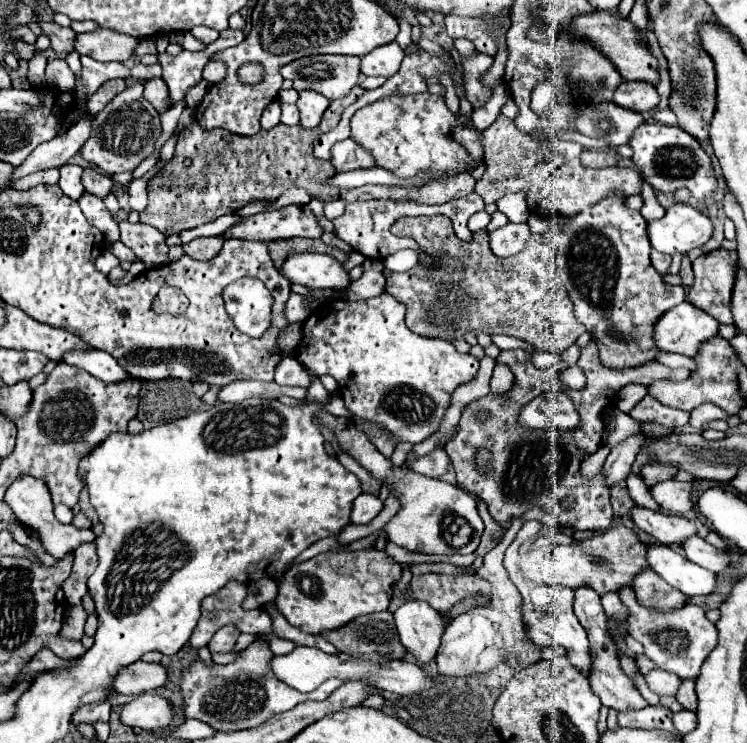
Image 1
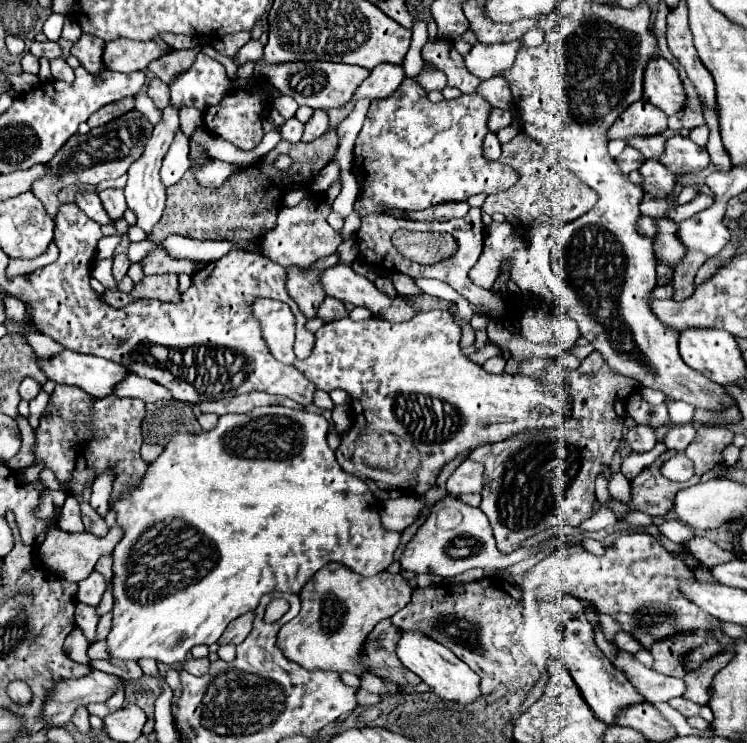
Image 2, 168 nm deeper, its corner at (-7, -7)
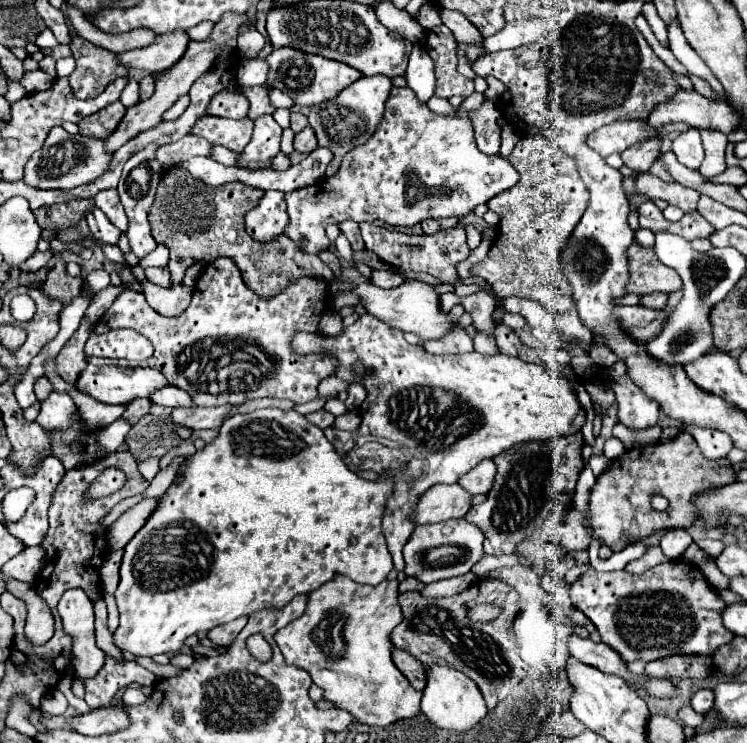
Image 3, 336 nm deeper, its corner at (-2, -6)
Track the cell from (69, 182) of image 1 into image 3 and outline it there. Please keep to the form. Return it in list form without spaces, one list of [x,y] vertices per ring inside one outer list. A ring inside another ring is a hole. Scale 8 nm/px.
[[[94,207],[88,215],[86,215],[86,221],[88,221],[88,227],[90,227],[90,233],[96,241],[104,243],[104,245],[118,245],[118,239],[120,239],[120,231],[108,221],[108,217],[98,209]]]

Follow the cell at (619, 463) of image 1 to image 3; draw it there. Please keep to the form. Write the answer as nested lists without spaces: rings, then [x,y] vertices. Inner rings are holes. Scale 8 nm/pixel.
[[[628,375],[616,379],[612,389],[616,393],[618,419],[622,425],[626,425],[628,429],[634,429],[634,431],[656,425],[658,413],[660,413],[658,403],[654,399],[646,397],[642,393],[642,389],[638,389],[634,385],[634,381],[628,379]]]

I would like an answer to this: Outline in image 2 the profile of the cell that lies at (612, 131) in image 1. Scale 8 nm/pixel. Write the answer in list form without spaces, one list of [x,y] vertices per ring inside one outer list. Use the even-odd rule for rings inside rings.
[[[655,134],[655,136],[635,136],[627,140],[627,144],[639,152],[643,152],[645,158],[657,158],[663,152],[665,146],[665,136]]]

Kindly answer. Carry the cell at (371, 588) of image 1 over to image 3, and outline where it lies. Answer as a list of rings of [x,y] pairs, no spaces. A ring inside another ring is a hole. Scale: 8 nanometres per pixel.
[[[338,575],[330,583],[324,583],[318,591],[310,593],[306,613],[292,621],[288,627],[276,633],[276,643],[284,653],[288,665],[302,667],[310,673],[312,681],[324,689],[324,699],[332,703],[336,709],[348,711],[356,723],[388,727],[400,719],[410,719],[420,713],[420,697],[410,681],[394,667],[390,643],[392,629],[402,621],[400,605],[398,605],[398,581],[384,581],[376,587],[358,585],[348,577]]]

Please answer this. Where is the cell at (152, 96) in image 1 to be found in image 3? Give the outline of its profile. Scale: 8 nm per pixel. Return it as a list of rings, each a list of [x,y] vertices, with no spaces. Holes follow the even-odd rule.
[[[146,75],[142,81],[140,81],[140,101],[146,101],[154,95],[154,79],[150,75]]]

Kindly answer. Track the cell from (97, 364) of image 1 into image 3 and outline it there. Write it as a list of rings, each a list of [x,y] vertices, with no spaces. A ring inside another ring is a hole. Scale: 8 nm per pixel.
[[[164,387],[160,391],[156,391],[150,397],[152,403],[164,405],[164,407],[194,407],[194,401],[190,399],[190,395],[178,387]]]

